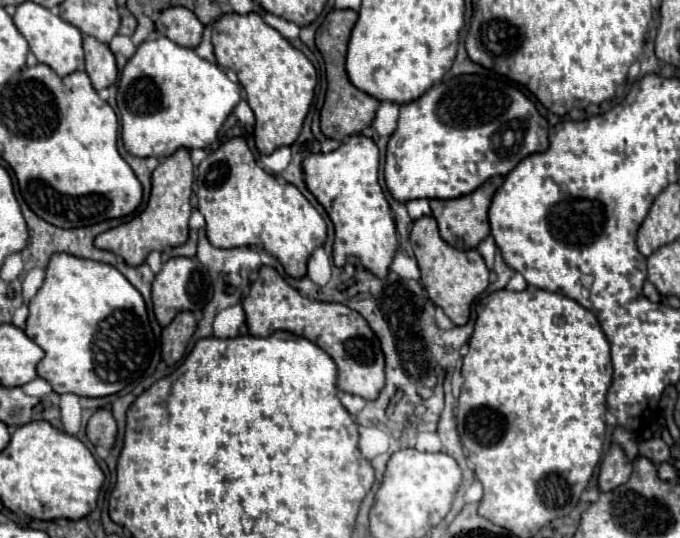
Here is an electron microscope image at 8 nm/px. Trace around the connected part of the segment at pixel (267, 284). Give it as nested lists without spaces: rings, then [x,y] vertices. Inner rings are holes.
[[[261,267],[257,281],[251,285],[247,301],[243,299],[243,309],[247,309],[247,329],[255,337],[269,337],[275,331],[289,331],[301,335],[321,347],[337,365],[337,387],[339,391],[359,395],[363,399],[375,399],[385,385],[385,361],[377,337],[371,337],[367,321],[341,303],[313,301],[291,285],[273,269]]]

